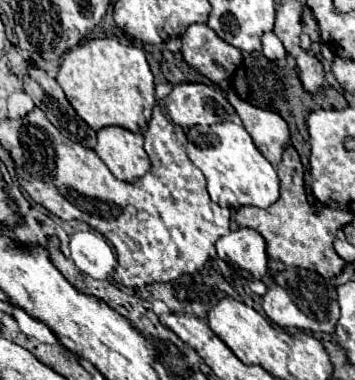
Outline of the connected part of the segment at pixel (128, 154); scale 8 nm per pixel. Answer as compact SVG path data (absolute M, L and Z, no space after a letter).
M123 127L101 129L95 153L117 179L127 183L137 181L151 169L151 161L143 149L143 135L135 135Z

